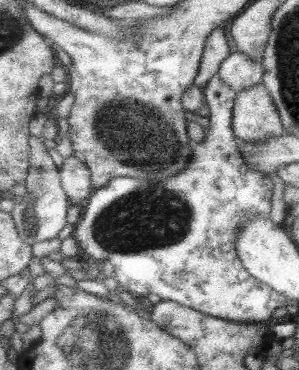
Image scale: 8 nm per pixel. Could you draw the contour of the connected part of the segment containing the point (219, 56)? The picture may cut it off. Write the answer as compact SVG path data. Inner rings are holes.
M221 27L209 37L209 43L207 43L207 49L203 55L203 63L201 63L201 71L194 83L197 87L204 88L210 79L219 73L223 61L230 56L228 45L231 45L231 39L227 33L229 31L225 27Z

